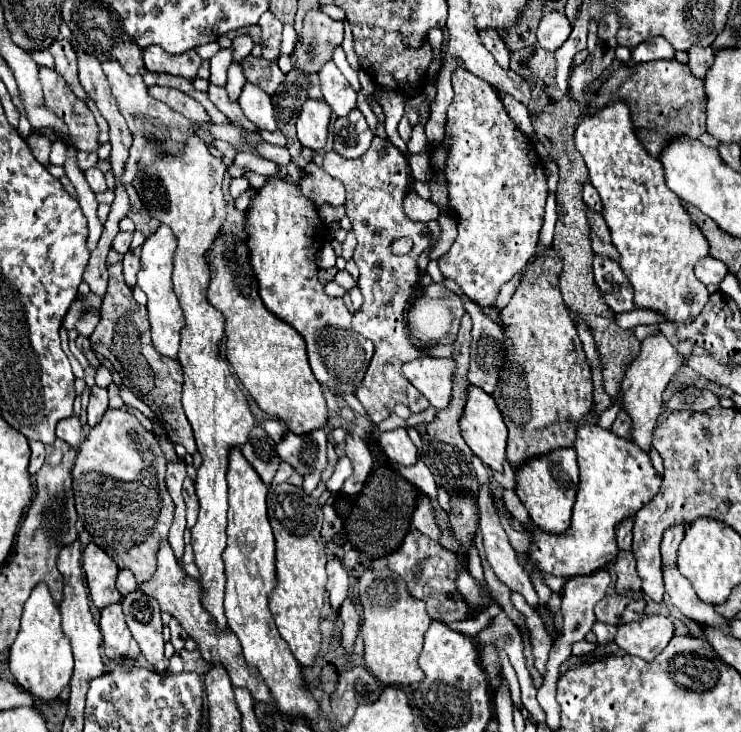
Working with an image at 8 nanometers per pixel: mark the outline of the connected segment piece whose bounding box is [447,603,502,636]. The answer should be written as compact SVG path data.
M492 604L487 611L480 612L474 618L469 617L464 621L456 621L447 625L455 631L460 631L466 635L474 636L478 633L478 631L481 631L484 627L486 627L486 625L488 625L489 619L498 615L501 610L502 607L500 604Z

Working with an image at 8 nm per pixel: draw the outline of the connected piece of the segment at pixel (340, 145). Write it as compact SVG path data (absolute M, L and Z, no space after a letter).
M352 109L346 117L338 117L334 123L334 149L346 157L362 157L374 139L374 131L368 127L364 115Z

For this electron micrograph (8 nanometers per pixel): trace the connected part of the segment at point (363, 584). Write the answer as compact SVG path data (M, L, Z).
M374 561L374 569L364 571L358 579L358 601L362 605L362 639L364 639L364 661L366 667L376 675L378 681L384 685L416 685L424 681L424 671L418 665L418 657L424 645L424 633L428 631L432 619L426 611L426 605L412 597L406 591L406 583L398 579L394 571L388 571L386 561Z

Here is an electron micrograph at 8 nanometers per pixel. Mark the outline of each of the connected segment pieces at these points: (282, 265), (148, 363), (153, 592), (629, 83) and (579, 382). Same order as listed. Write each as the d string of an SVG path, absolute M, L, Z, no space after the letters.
M268 177L250 199L244 231L248 233L250 265L266 309L304 337L312 373L322 385L328 385L334 393L354 393L372 361L374 345L352 331L352 315L342 297L328 297L318 281L316 253L324 245L326 231L314 203L294 185L286 185L284 179Z
M114 249L108 253L108 273L110 273L110 281L108 281L108 291L104 295L102 307L100 307L100 315L102 321L96 327L96 331L90 335L90 343L92 349L106 357L114 369L122 375L122 383L132 389L132 393L142 399L152 411L154 415L164 423L168 439L174 445L182 445L190 455L196 453L196 441L194 441L194 433L192 427L182 411L182 367L178 363L178 359L170 359L170 357L162 357L150 339L150 325L148 325L148 311L146 307L138 305L136 299L132 297L132 289L124 283L124 275L122 275L122 255L116 253Z
M164 541L164 547L160 547L156 579L150 579L148 583L142 583L140 589L144 589L146 595L150 595L150 597L154 597L158 601L160 611L166 611L166 613L170 613L172 617L178 619L178 623L186 629L186 633L198 643L198 649L200 649L202 657L210 665L222 663L228 669L230 679L232 679L232 683L236 687L248 689L256 701L270 701L268 687L266 687L264 679L246 665L246 661L242 657L242 649L240 649L240 642L237 636L230 631L230 627L218 629L216 619L202 605L202 589L200 589L200 583L194 581L192 577L184 577L184 573L180 571L180 567L178 567L178 563L174 559L174 553L172 553L168 541Z
M664 59L652 63L620 65L616 71L610 71L606 75L606 81L598 89L598 95L590 111L600 109L614 99L626 101L632 111L636 133L650 155L660 157L662 151L668 147L668 143L676 137L698 139L706 131L704 79L694 77L688 63L680 63L676 59L668 61Z
M550 249L542 257L534 257L522 275L522 283L516 289L510 303L502 309L504 317L504 333L508 343L508 359L504 363L504 371L500 375L500 383L494 391L494 401L504 417L508 427L508 463L514 467L522 467L530 459L538 459L554 449L568 449L574 445L576 429L580 419L592 409L592 377L590 367L582 351L582 343L578 339L574 319L568 307L562 301L562 295L556 287L556 279L560 273L560 259Z

